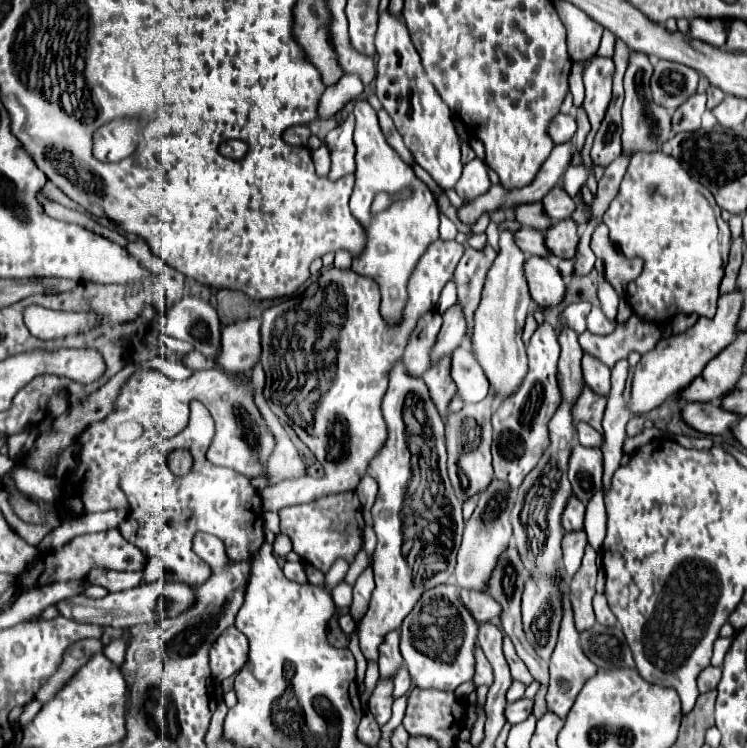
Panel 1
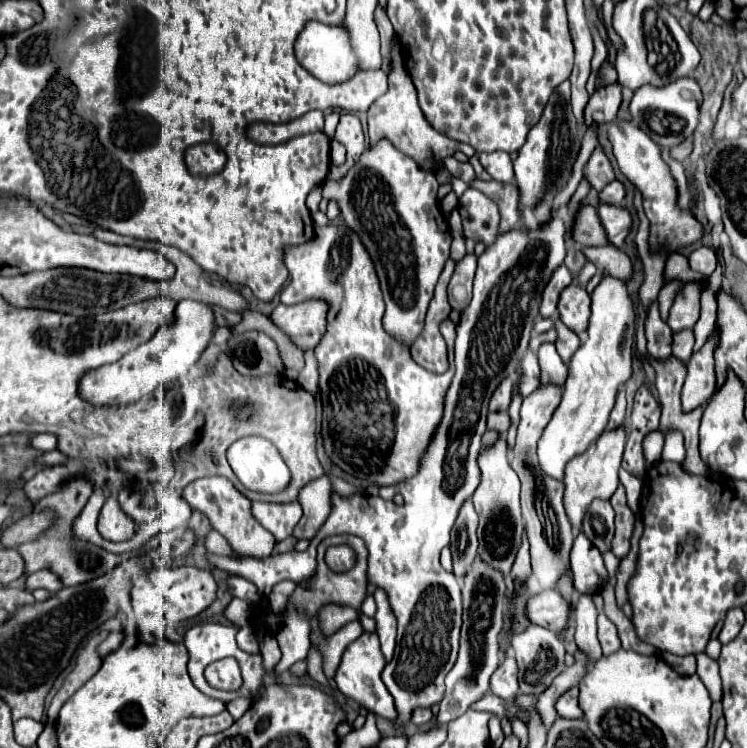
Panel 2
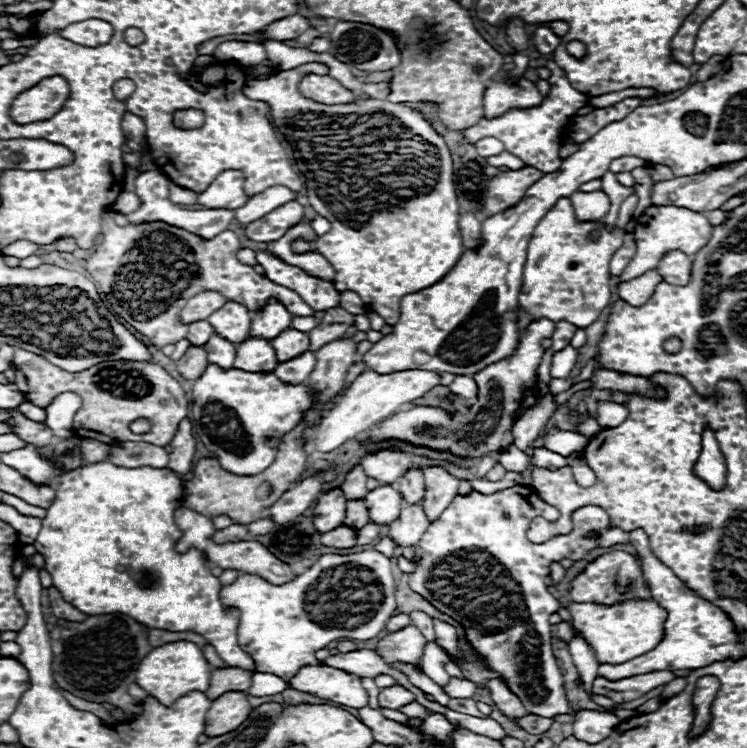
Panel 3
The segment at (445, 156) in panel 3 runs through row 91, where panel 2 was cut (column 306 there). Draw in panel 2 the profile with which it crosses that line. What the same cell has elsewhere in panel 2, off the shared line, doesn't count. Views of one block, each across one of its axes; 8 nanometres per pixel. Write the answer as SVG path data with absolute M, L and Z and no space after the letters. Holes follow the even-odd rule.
M330 222L322 228L316 228L314 240L300 246L290 246L286 250L286 266L290 270L290 282L280 294L282 304L300 304L310 298L322 298L330 304L326 334L314 350L320 370L320 394L324 404L322 436L324 436L326 454L334 464L338 464L348 474L356 478L372 480L379 486L400 484L406 478L412 478L412 474L416 474L418 466L422 464L422 454L426 452L426 446L430 446L430 438L434 438L434 430L438 430L438 422L442 422L446 390L455 374L456 326L452 320L446 320L450 316L446 286L454 272L454 262L452 260L446 262L426 313L424 330L412 342L412 346L402 346L402 342L386 334L382 326L384 300L382 300L378 276L374 274L374 264L370 262L370 254L366 254L362 240L358 238L358 234L354 234L354 230L350 230L350 226L346 226L346 222L340 224Z

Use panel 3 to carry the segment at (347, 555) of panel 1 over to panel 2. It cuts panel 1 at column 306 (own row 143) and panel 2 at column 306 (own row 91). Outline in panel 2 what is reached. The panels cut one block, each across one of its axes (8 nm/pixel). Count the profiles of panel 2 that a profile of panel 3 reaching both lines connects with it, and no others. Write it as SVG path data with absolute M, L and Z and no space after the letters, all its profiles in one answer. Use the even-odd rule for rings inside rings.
M502 232L498 240L484 250L478 258L478 270L474 278L474 296L468 308L460 314L460 322L456 326L456 374L446 392L446 406L442 424L428 446L422 466L418 474L400 484L400 492L404 496L404 504L396 506L394 502L386 502L380 496L356 494L352 498L340 498L336 492L332 494L332 512L320 532L312 538L306 552L284 552L274 554L270 558L226 558L226 556L209 555L209 561L220 570L230 574L240 574L246 580L253 582L262 596L268 597L272 588L280 580L294 580L300 582L302 578L310 578L316 568L316 546L326 536L334 536L336 532L346 532L360 536L368 548L368 583L384 588L390 600L390 606L398 618L398 638L394 658L382 670L382 680L396 704L396 724L406 726L412 720L412 712L422 706L430 708L438 704L444 696L444 676L456 662L458 654L458 638L460 638L460 624L462 624L462 600L460 600L460 584L454 574L446 572L440 566L440 550L450 544L450 530L458 518L458 510L466 498L472 498L474 490L480 482L478 470L478 452L480 440L486 432L486 416L488 416L488 400L496 386L508 378L508 366L514 366L514 374L518 364L528 350L530 332L534 326L534 318L540 314L542 290L550 282L554 270L562 266L566 256L564 248L564 234L506 234Z

